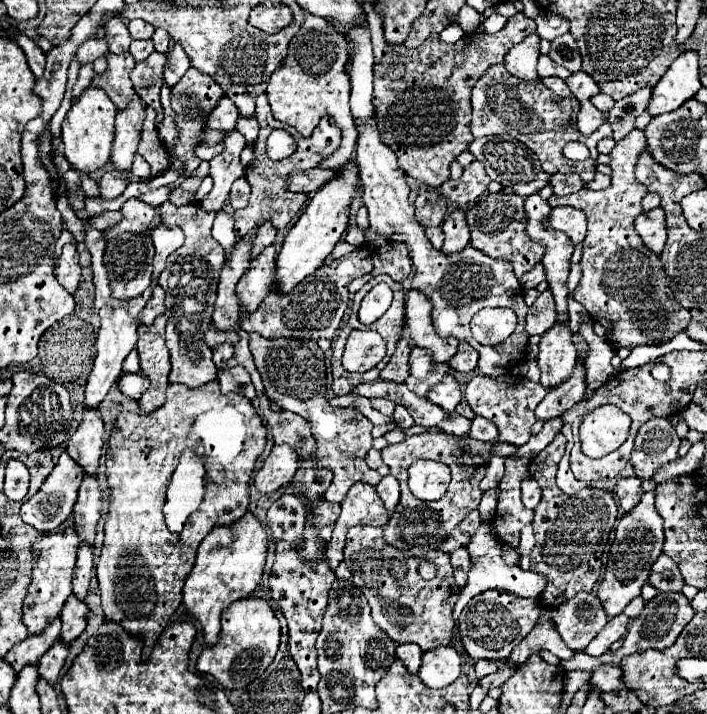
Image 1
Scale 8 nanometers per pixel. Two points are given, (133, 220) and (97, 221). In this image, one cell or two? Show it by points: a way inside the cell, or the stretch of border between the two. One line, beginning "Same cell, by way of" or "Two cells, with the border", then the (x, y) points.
Two cells, with the border (105, 231), (113, 229), (113, 227), (116, 226), (116, 224), (119, 224), (123, 220), (123, 214), (119, 213), (119, 211)

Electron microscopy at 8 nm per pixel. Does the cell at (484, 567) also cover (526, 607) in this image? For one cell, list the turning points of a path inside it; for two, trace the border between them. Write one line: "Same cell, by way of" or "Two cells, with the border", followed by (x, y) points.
Two cells, with the border (458, 623), (461, 613), (468, 605), (468, 602), (474, 596), (486, 590), (496, 589), (515, 594), (520, 596), (520, 598), (539, 599)

